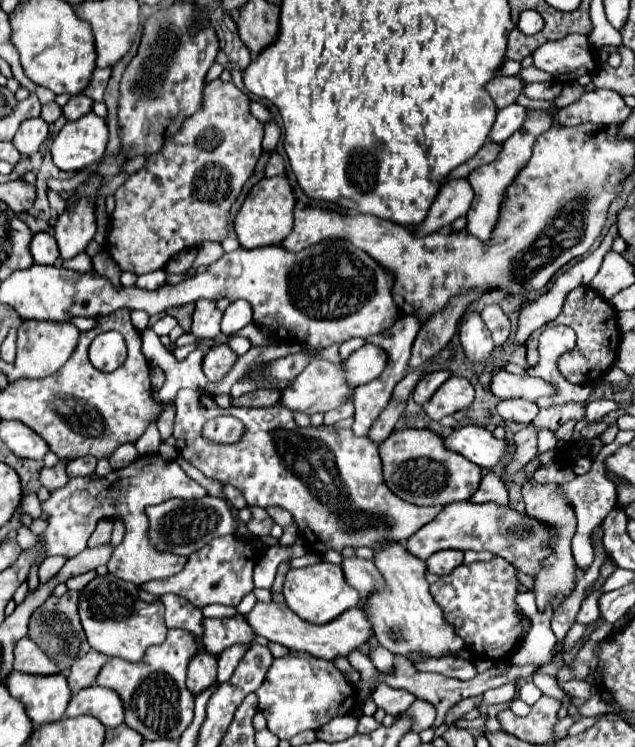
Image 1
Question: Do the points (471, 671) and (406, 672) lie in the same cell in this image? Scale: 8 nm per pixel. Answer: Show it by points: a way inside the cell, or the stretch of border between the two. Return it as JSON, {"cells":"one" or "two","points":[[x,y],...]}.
{"cells":"two","points":[[414,663],[414,665],[417,667],[417,670],[423,672],[437,673],[446,677],[453,677],[462,681],[475,679],[478,673]]}

